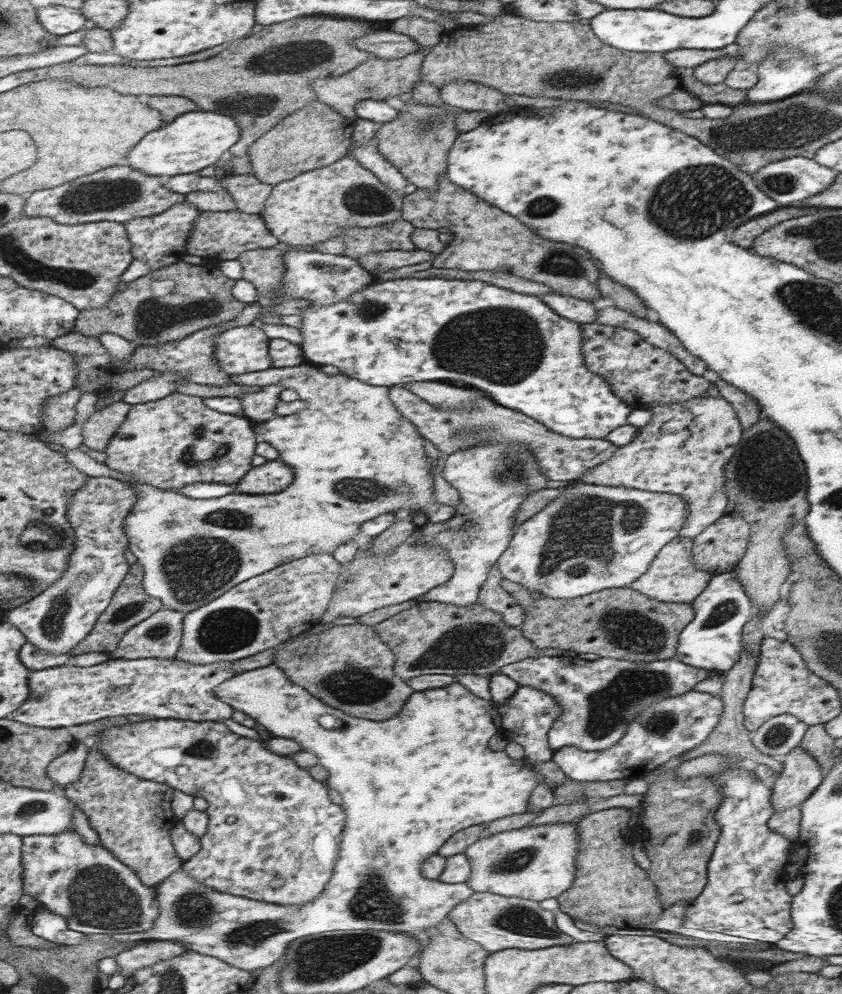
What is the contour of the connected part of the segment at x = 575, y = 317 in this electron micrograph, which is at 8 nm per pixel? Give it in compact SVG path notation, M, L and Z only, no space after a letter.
M560 293L544 294L541 299L563 317L580 324L592 323L598 315L598 304L594 302L564 296Z

